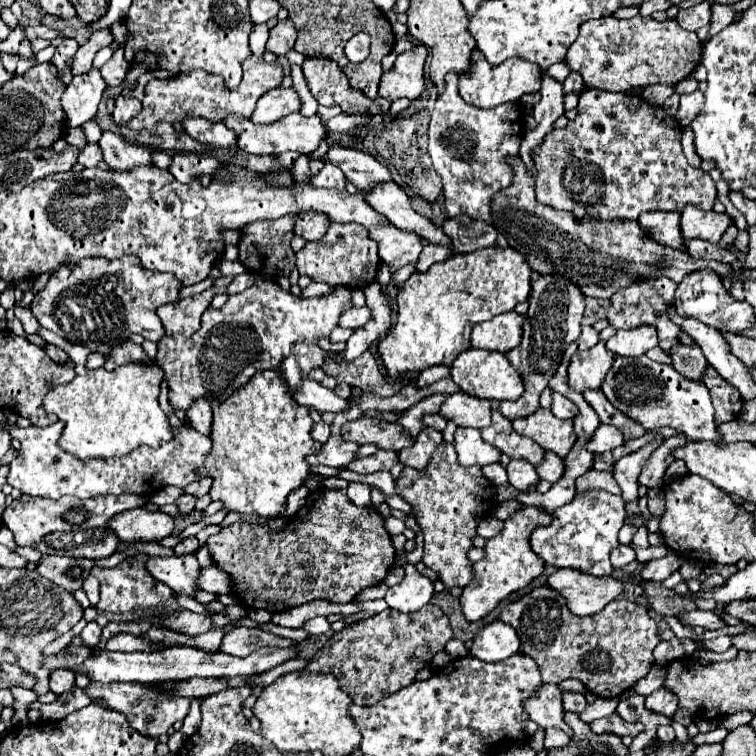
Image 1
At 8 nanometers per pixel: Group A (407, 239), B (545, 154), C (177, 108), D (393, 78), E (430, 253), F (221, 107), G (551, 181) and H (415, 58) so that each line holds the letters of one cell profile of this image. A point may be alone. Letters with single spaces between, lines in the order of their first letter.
A
B G
C F
D H
E

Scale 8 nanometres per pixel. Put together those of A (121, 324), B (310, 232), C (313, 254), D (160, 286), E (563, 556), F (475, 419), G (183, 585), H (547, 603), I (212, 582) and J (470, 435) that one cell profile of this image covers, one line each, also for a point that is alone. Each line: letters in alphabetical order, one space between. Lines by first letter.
A D
B
C
E
F
G
H
I
J

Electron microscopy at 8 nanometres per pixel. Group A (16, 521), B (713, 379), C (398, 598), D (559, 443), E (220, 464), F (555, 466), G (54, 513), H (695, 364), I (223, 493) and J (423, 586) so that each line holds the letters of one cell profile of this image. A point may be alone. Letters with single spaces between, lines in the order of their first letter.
A G
B
C J
D
E I
F
H

